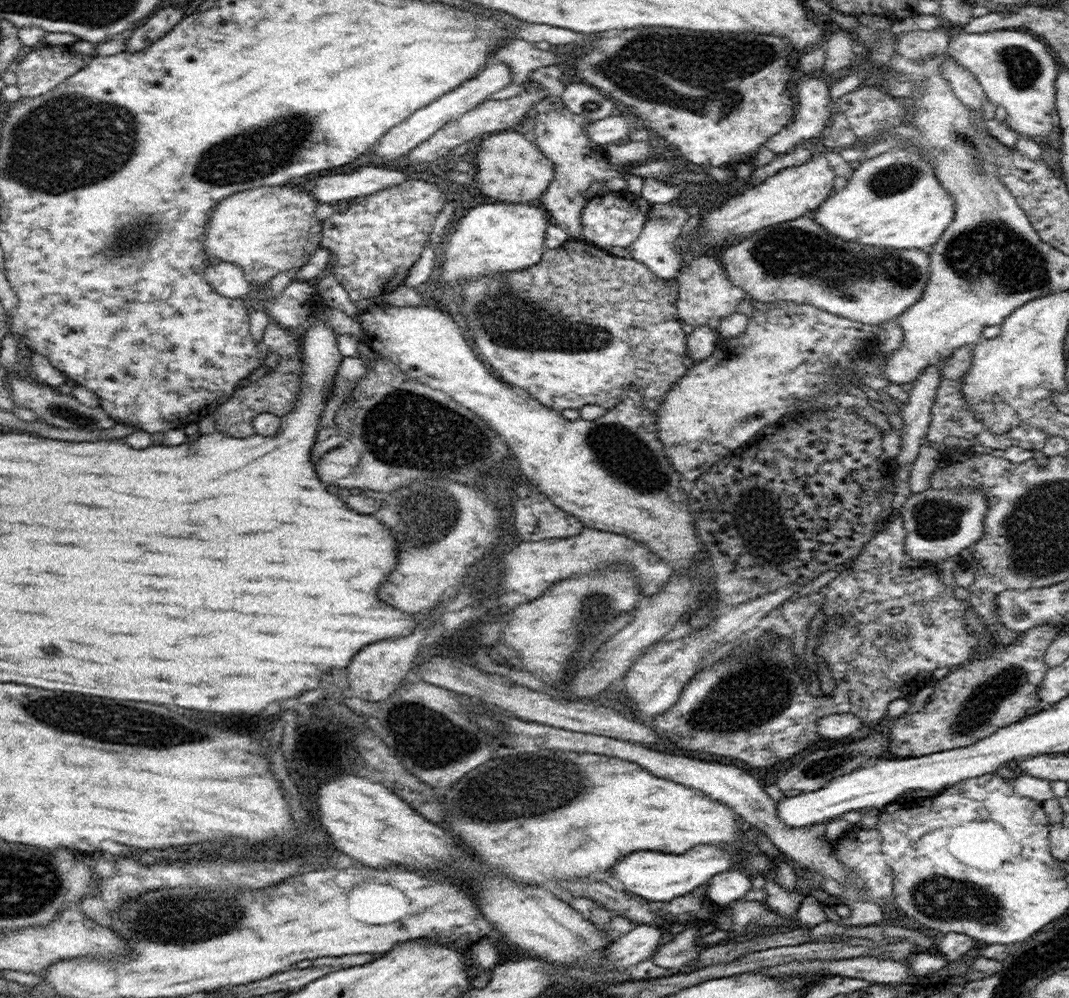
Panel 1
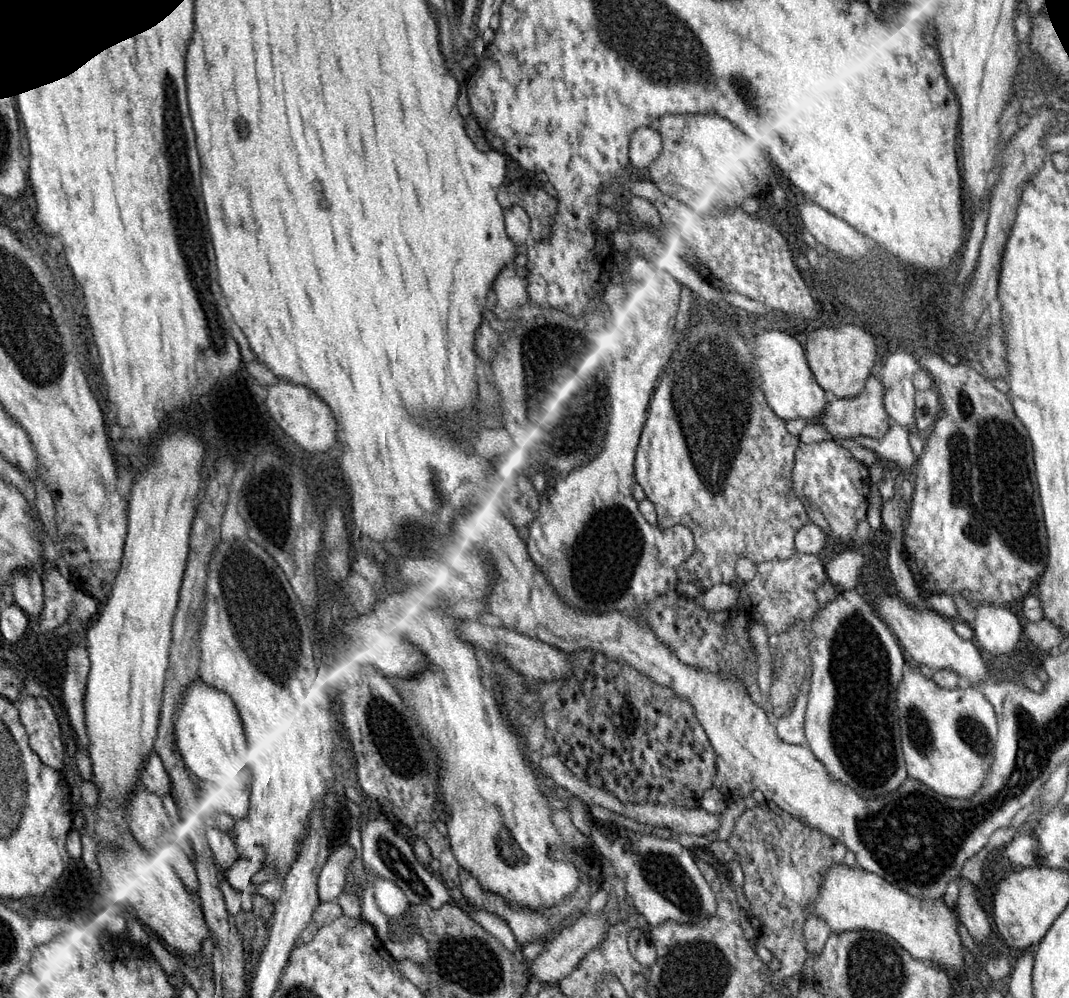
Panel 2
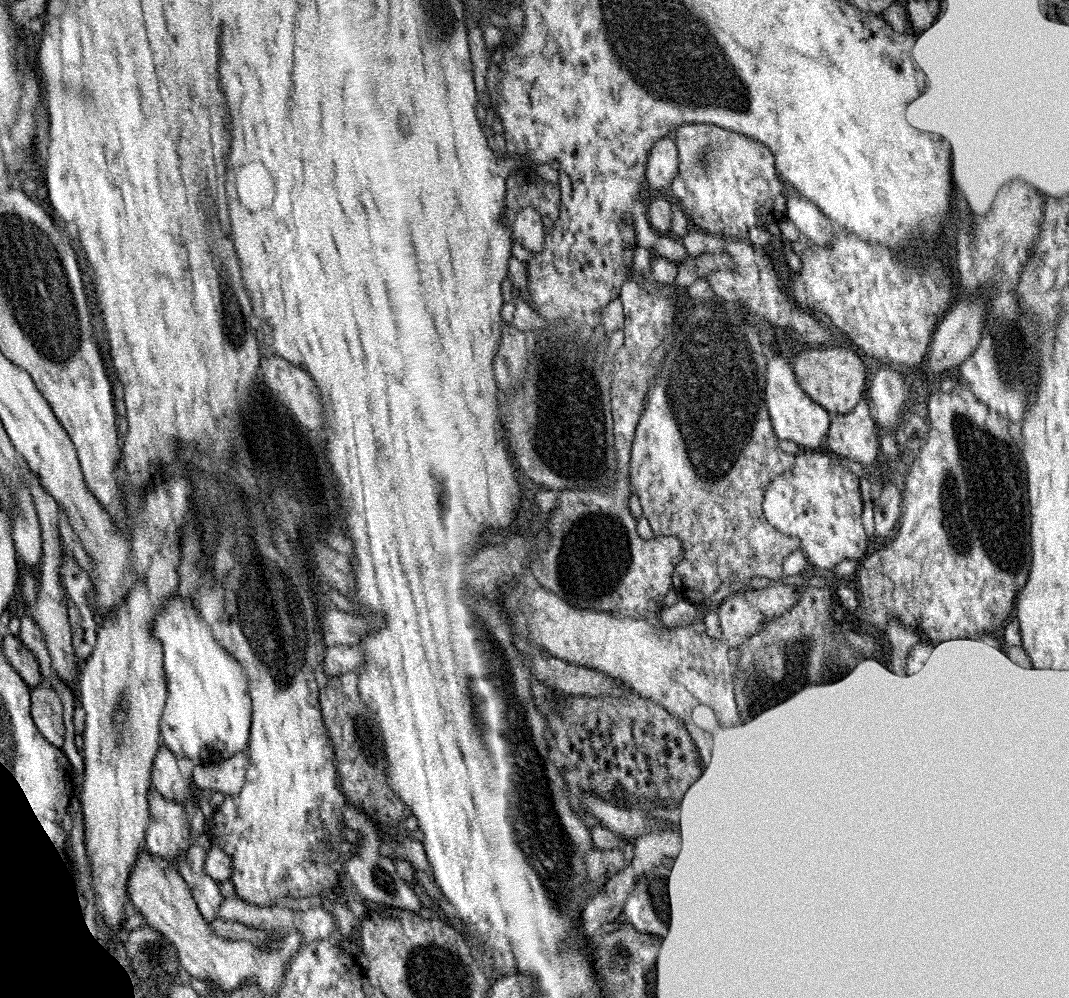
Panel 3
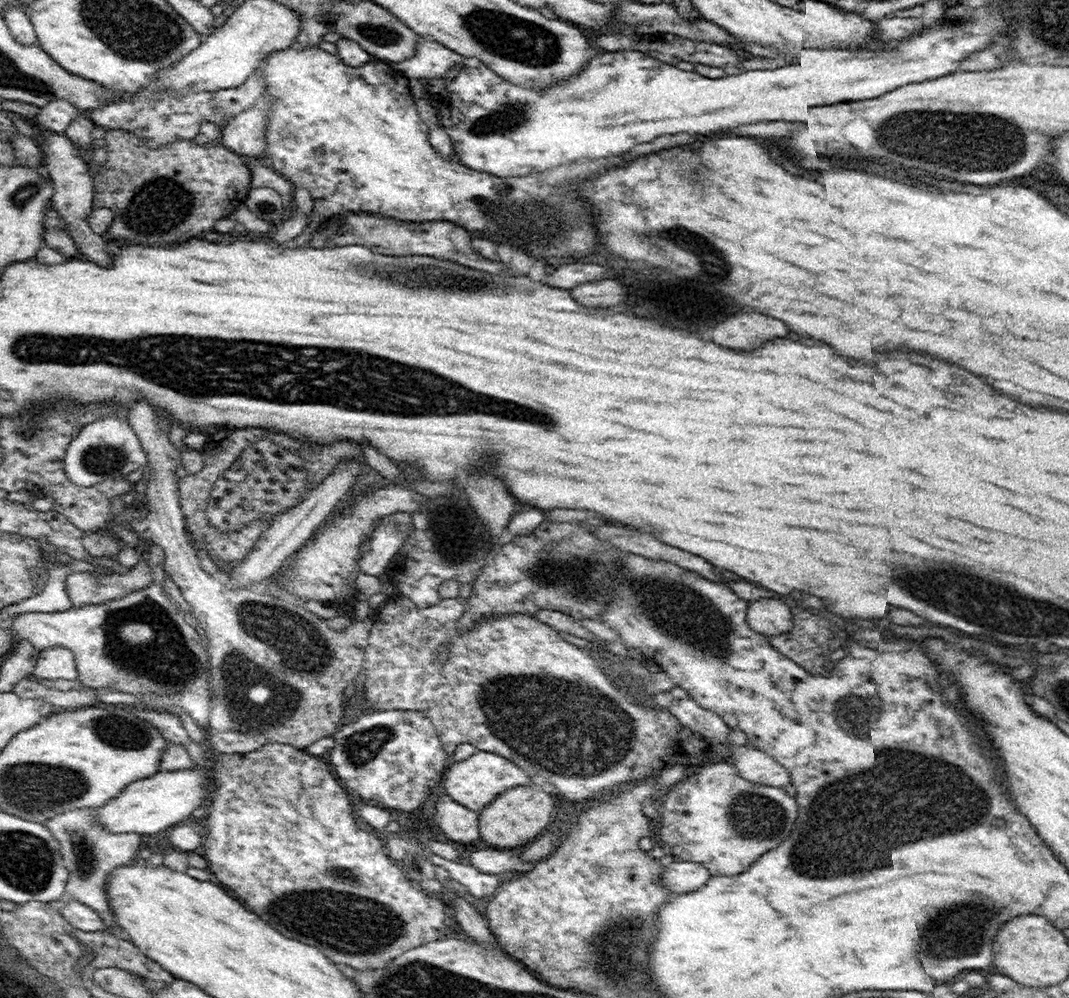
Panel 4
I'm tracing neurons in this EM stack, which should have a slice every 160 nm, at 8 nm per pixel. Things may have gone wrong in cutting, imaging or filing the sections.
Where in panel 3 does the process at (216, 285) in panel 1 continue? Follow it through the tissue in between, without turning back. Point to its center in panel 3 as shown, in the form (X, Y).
(663, 164)

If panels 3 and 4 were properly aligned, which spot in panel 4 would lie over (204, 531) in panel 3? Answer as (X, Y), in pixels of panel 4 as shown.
(657, 197)

